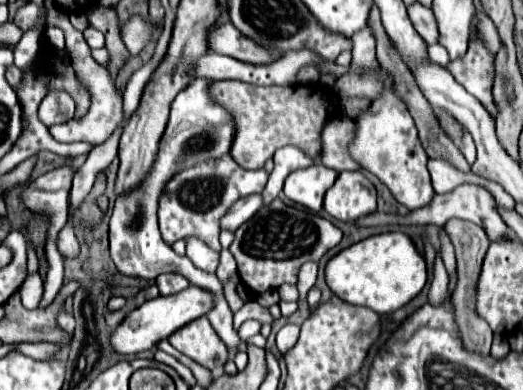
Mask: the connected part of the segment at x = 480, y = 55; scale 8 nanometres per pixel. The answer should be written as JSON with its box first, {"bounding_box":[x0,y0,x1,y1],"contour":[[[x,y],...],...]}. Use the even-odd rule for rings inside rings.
{"bounding_box":[446,31,496,115],"contour":[[[472,31],[468,53],[462,59],[450,61],[446,67],[454,79],[472,93],[484,107],[488,107],[490,115],[496,115],[494,99],[492,99],[492,79],[494,79],[494,55],[482,45],[478,35]]]}

